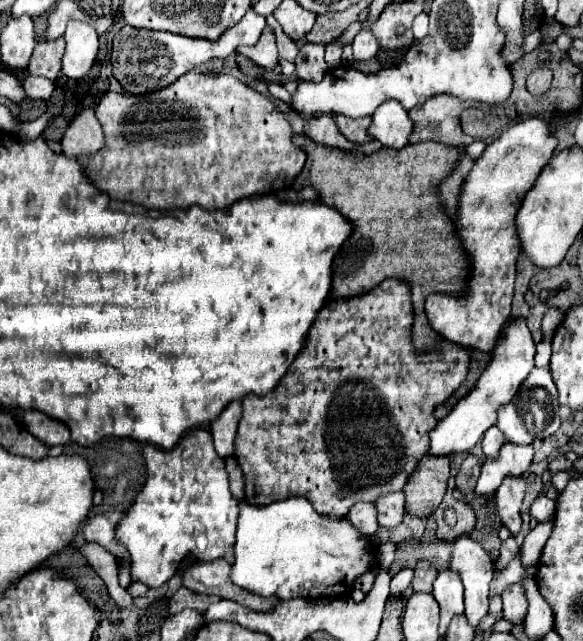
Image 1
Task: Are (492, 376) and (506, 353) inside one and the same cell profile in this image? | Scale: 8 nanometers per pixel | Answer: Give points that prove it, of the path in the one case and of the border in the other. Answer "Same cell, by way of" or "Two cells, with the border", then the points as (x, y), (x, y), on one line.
Same cell, by way of (498, 365)

